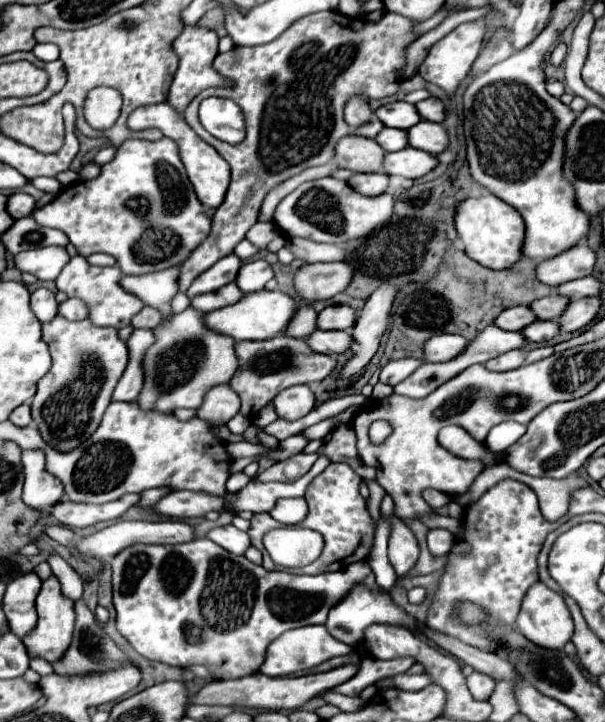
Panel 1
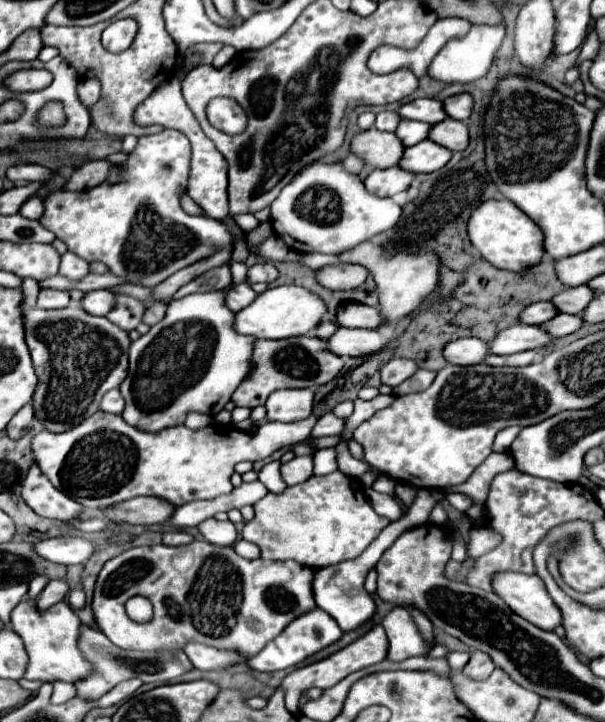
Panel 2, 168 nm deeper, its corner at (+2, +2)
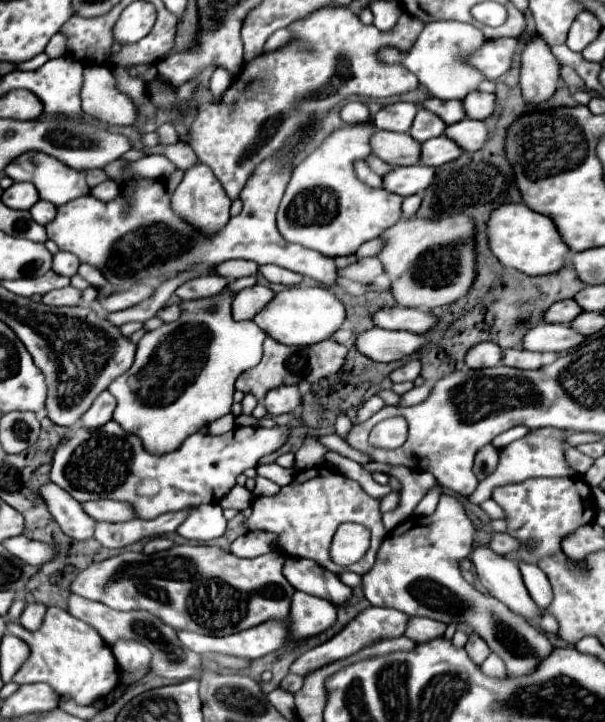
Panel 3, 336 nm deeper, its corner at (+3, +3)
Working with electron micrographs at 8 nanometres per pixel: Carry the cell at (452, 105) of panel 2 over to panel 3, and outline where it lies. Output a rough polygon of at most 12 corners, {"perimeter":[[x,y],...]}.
{"perimeter":[[496,94],[464,98],[468,118],[486,120],[496,110]]}

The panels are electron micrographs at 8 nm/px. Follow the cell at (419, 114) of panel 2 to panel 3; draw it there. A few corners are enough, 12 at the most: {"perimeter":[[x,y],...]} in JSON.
{"perimeter":[[428,98],[422,104],[446,124],[466,118],[460,100]]}

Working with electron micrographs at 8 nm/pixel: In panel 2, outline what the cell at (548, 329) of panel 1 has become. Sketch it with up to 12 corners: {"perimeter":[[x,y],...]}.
{"perimeter":[[559,313],[539,325],[551,337],[565,337],[583,325],[579,315]]}

